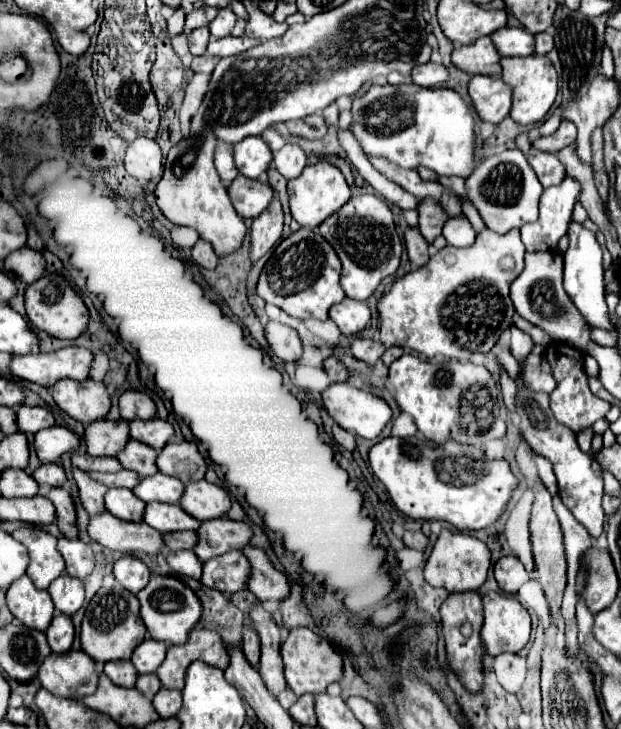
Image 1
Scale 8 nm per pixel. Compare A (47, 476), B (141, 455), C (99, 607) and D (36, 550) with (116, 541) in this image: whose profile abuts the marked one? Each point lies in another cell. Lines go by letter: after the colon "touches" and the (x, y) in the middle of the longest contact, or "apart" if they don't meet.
A: apart
B: apart
C: apart
D: apart

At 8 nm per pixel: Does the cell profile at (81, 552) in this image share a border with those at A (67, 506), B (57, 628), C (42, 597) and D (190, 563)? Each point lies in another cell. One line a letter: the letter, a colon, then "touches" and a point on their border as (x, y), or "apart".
A: touches (69, 538)
B: apart
C: apart
D: apart

